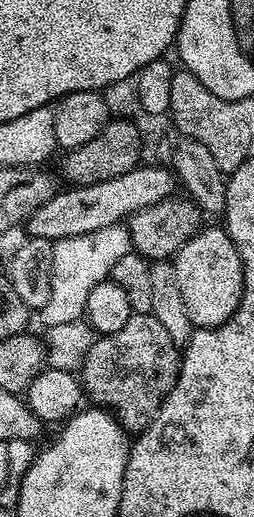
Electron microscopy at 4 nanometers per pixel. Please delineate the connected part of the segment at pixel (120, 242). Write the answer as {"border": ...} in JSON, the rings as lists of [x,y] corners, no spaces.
{"border":[[[121,224],[99,228],[83,236],[61,238],[58,242],[54,242],[51,260],[51,296],[47,296],[47,304],[43,304],[39,318],[42,318],[45,324],[82,321],[87,296],[91,296],[91,288],[106,281],[112,275],[115,263],[130,252],[129,232]]]}

